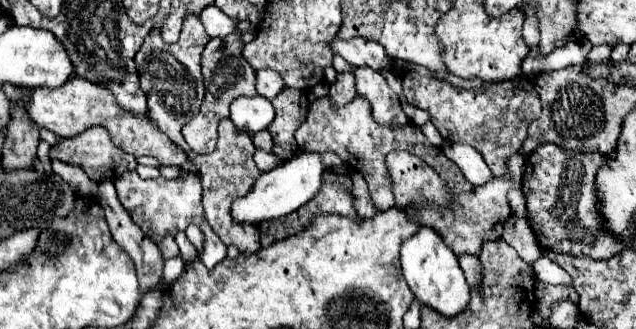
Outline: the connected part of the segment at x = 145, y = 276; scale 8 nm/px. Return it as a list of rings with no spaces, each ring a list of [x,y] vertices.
[[[101,182],[99,184],[99,192],[97,192],[97,198],[101,202],[101,206],[105,208],[105,218],[107,218],[107,224],[111,228],[111,234],[115,238],[115,242],[127,250],[127,254],[133,258],[135,262],[135,268],[137,268],[137,274],[139,274],[139,284],[143,286],[143,290],[149,290],[151,286],[155,286],[163,274],[163,258],[161,258],[161,252],[157,248],[157,244],[147,238],[143,234],[143,230],[139,230],[139,226],[135,226],[135,222],[131,222],[131,216],[127,214],[127,210],[123,210],[121,202],[117,200],[117,194],[115,194],[115,186],[113,182]]]

